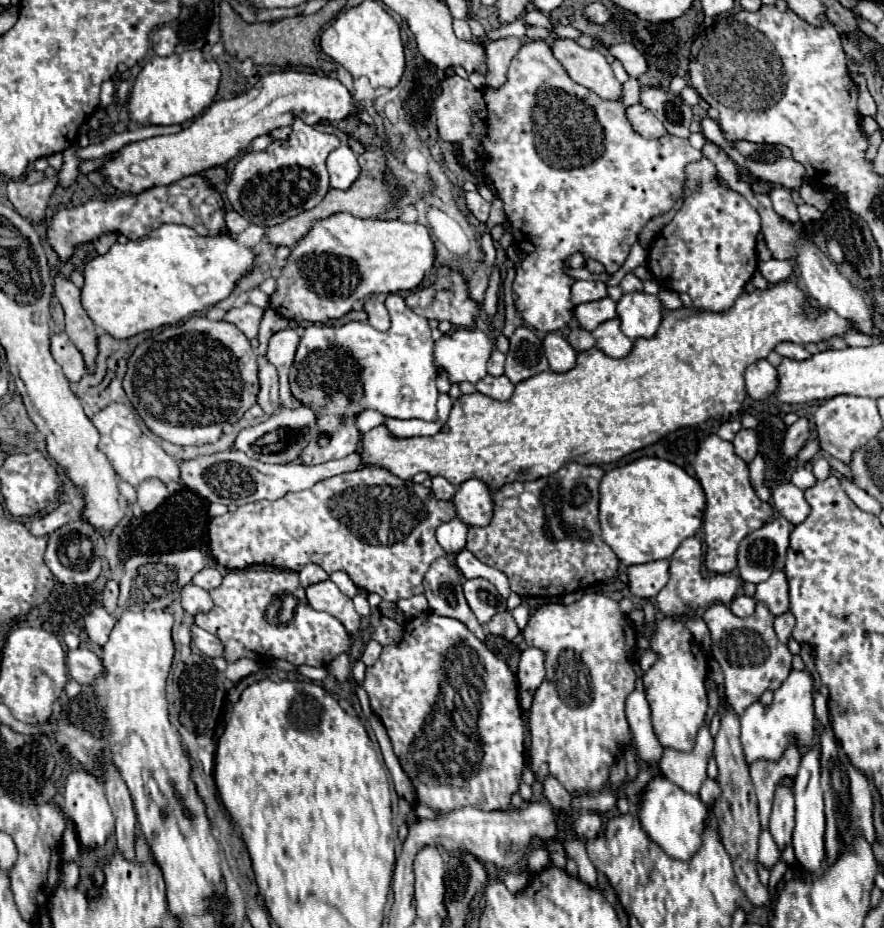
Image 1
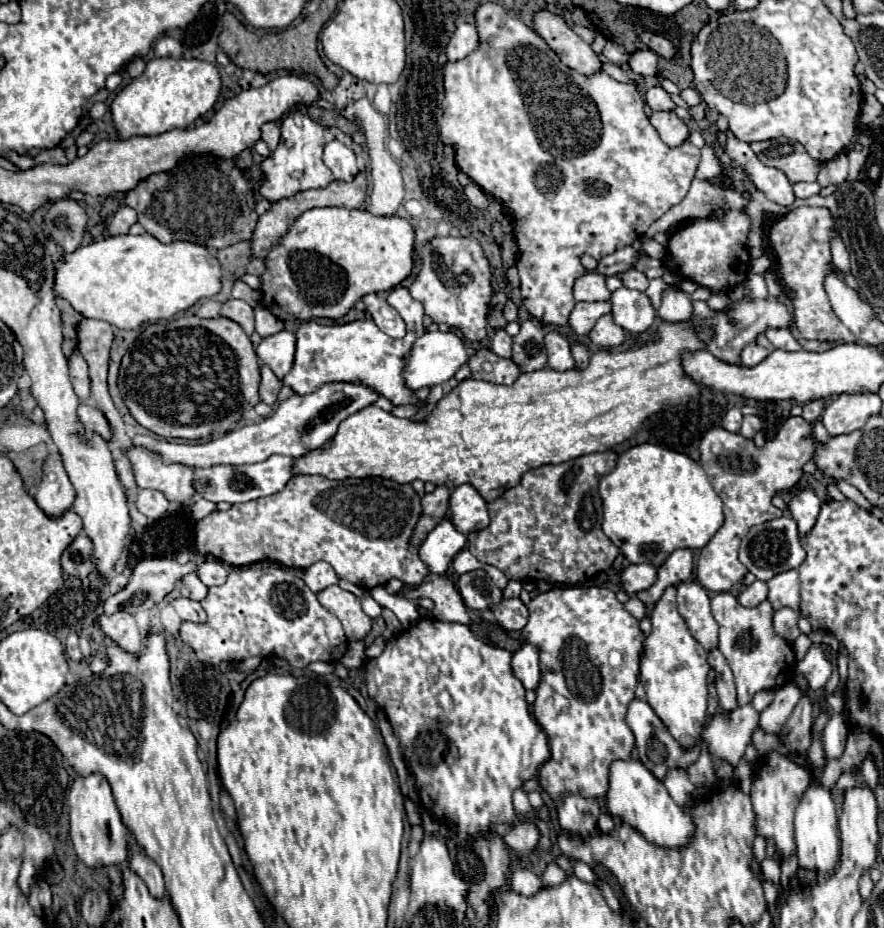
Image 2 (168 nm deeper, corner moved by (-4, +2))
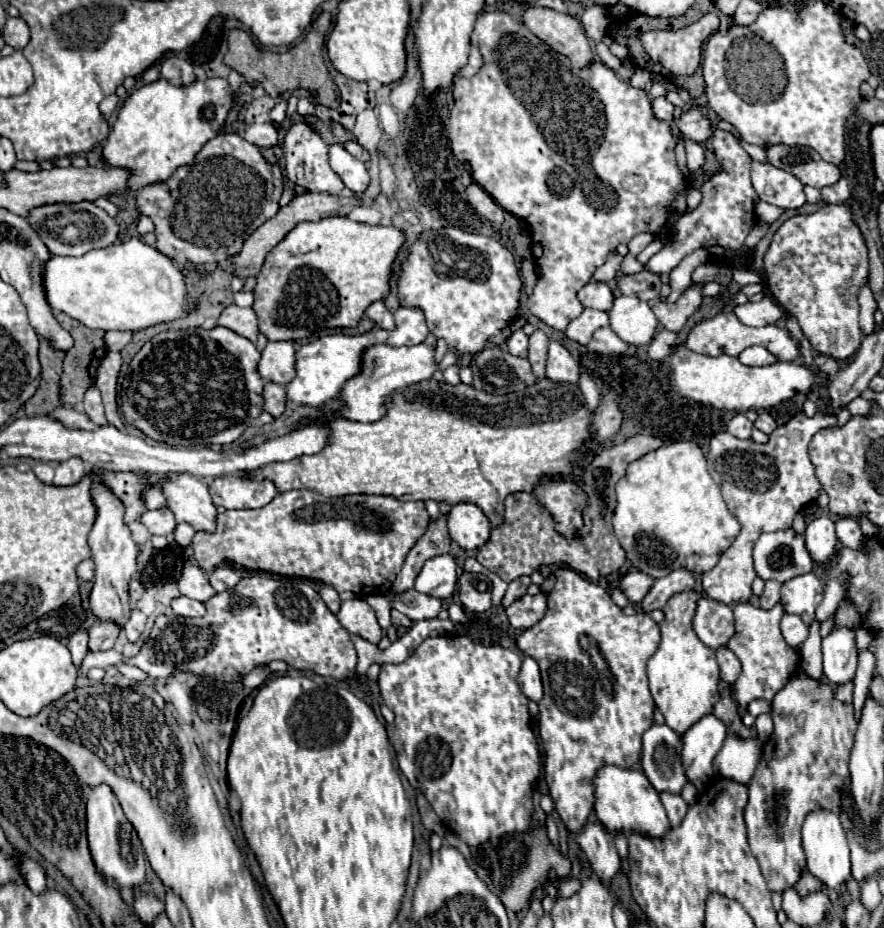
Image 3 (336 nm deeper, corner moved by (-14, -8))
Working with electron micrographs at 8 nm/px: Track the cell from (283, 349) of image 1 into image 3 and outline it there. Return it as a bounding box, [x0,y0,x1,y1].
[258,342,294,386]

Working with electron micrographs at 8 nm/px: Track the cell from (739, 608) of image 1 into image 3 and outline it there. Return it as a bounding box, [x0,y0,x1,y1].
[760,580,780,610]

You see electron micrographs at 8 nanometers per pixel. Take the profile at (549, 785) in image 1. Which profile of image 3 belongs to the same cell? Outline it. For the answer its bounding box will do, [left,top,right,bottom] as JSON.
[576,824,620,882]

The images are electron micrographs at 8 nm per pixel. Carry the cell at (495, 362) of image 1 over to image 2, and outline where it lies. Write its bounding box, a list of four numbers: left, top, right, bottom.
[490,330,512,358]

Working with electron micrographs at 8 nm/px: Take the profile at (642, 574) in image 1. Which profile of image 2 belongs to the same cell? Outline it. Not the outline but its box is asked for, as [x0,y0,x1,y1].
[622,564,658,596]

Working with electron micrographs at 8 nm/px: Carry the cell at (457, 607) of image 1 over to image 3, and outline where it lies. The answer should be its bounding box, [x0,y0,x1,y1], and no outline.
[394,590,440,622]

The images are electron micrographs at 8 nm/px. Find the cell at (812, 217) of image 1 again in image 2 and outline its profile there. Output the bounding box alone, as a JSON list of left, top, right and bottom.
[768,206,856,342]

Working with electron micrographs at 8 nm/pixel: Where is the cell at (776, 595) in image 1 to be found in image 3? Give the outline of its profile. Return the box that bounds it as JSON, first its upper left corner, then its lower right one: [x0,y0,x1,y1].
[780,572,822,624]

